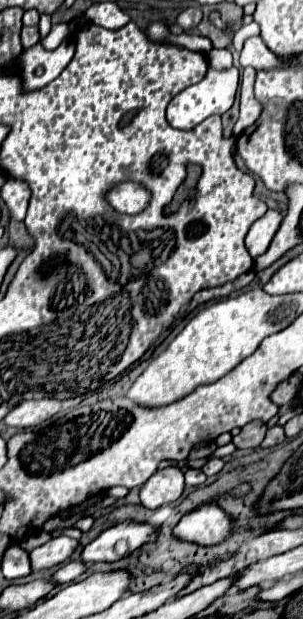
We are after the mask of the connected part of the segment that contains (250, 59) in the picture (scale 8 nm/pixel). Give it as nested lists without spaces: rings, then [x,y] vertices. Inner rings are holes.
[[[252,36],[244,40],[244,48],[240,52],[240,64],[244,68],[252,66],[256,70],[270,70],[274,66],[280,66],[282,60],[266,48],[260,36]]]

